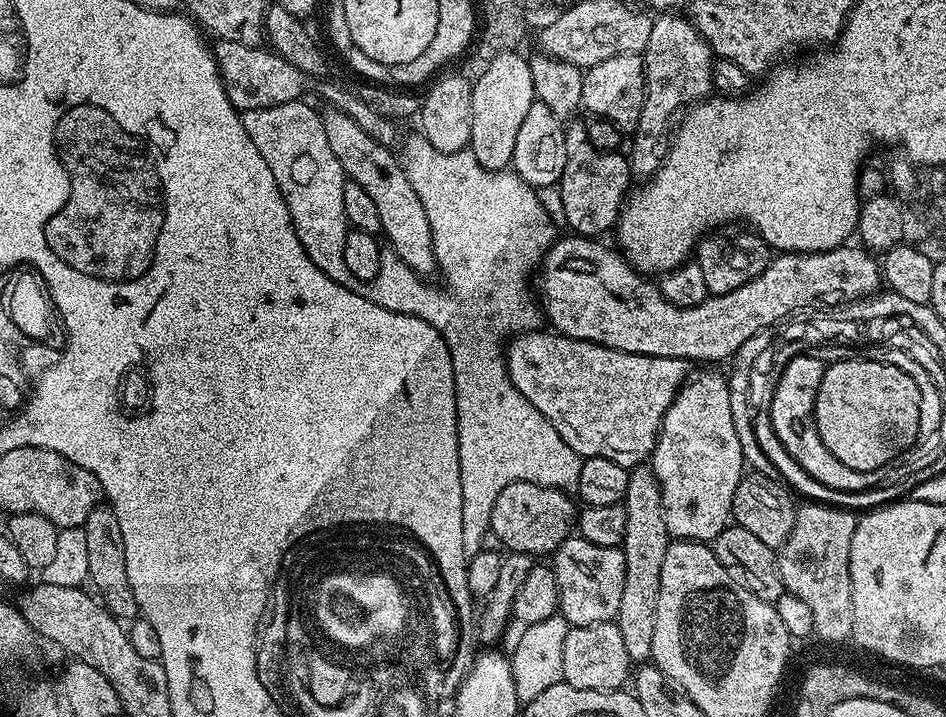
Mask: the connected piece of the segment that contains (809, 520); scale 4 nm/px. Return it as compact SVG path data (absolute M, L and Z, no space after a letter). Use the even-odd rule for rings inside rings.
M815 502L801 503L796 510L796 521L792 527L790 538L778 549L776 561L780 577L784 583L784 591L798 594L802 602L812 612L814 617L815 635L821 636L828 644L840 644L843 640L853 639L852 627L852 591L850 590L850 538L856 529L858 516L855 511L846 508L833 508L830 504Z

